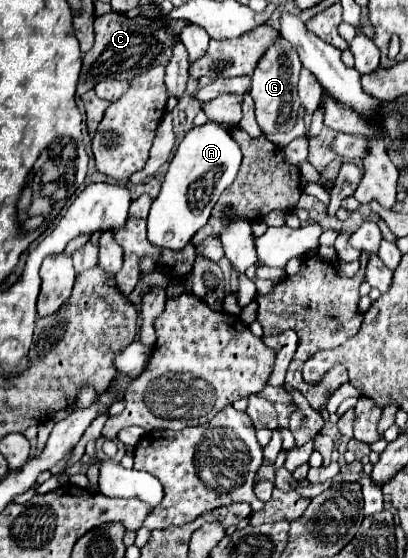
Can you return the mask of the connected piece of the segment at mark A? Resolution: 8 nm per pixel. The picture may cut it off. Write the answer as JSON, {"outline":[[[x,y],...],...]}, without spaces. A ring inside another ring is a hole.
{"outline":[[[210,121],[202,127],[194,127],[178,145],[178,151],[164,177],[160,195],[152,203],[148,215],[148,241],[156,247],[172,251],[184,249],[196,231],[206,225],[210,215],[208,211],[212,211],[220,193],[234,181],[240,161],[240,147],[226,129]]]}

